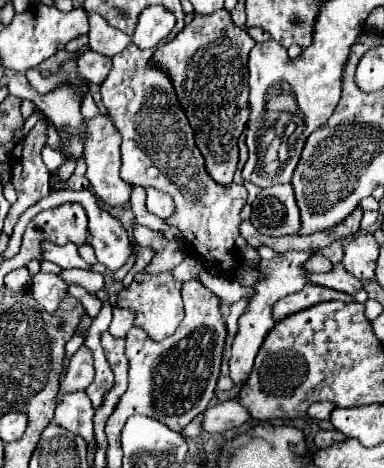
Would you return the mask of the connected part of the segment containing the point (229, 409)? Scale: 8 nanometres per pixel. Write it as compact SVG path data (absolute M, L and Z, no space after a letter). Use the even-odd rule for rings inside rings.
M238 398L226 400L218 406L210 406L204 412L204 420L202 426L206 432L228 432L236 426L242 426L244 422L248 422L250 416L246 414L246 406L242 406L242 402L238 402Z

